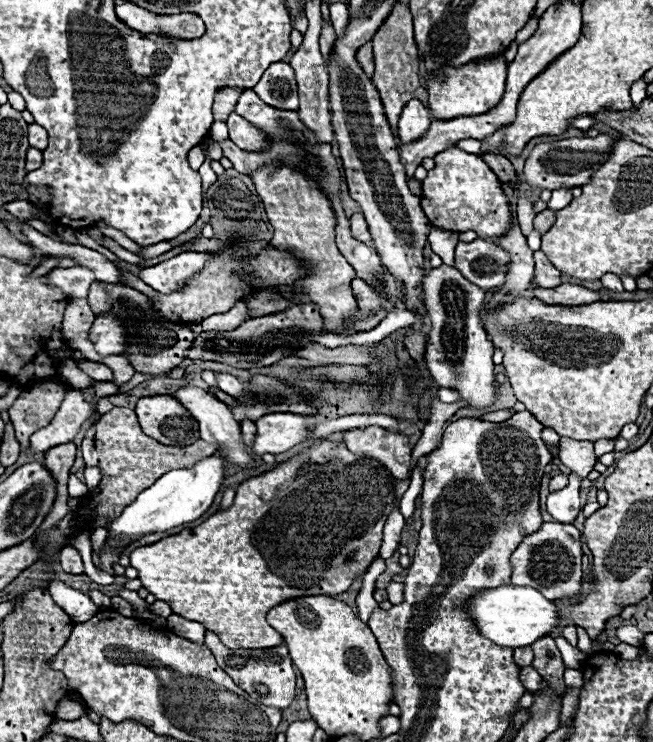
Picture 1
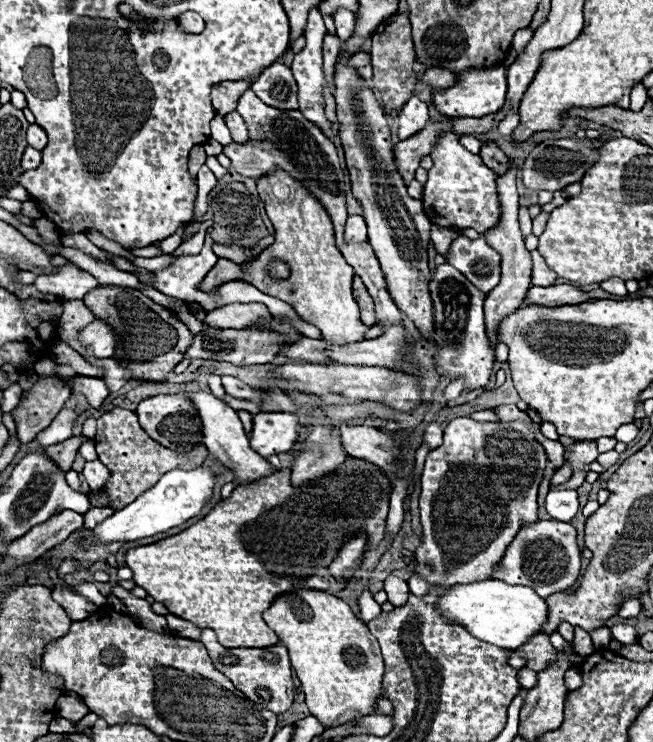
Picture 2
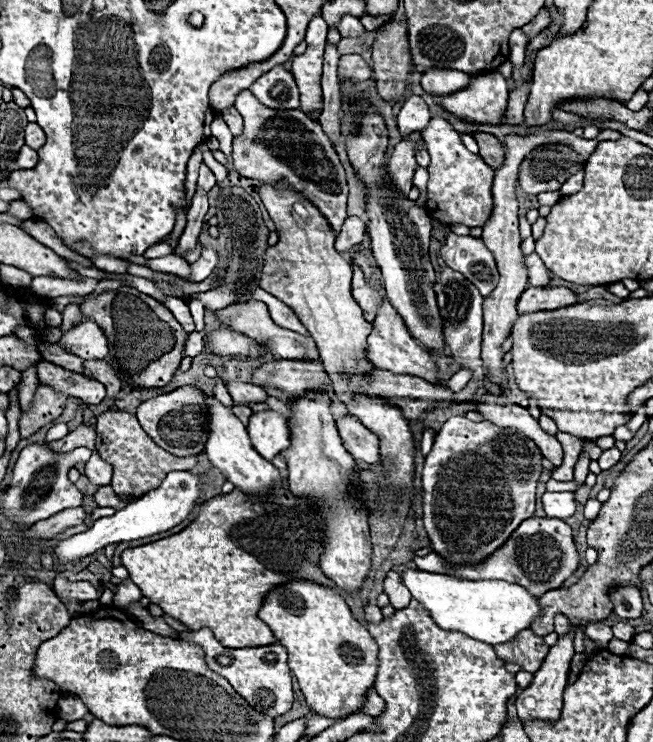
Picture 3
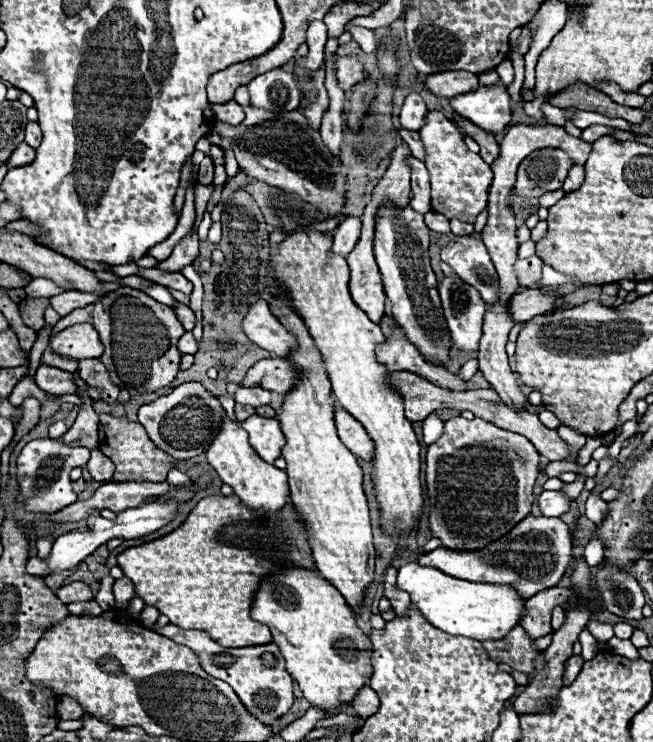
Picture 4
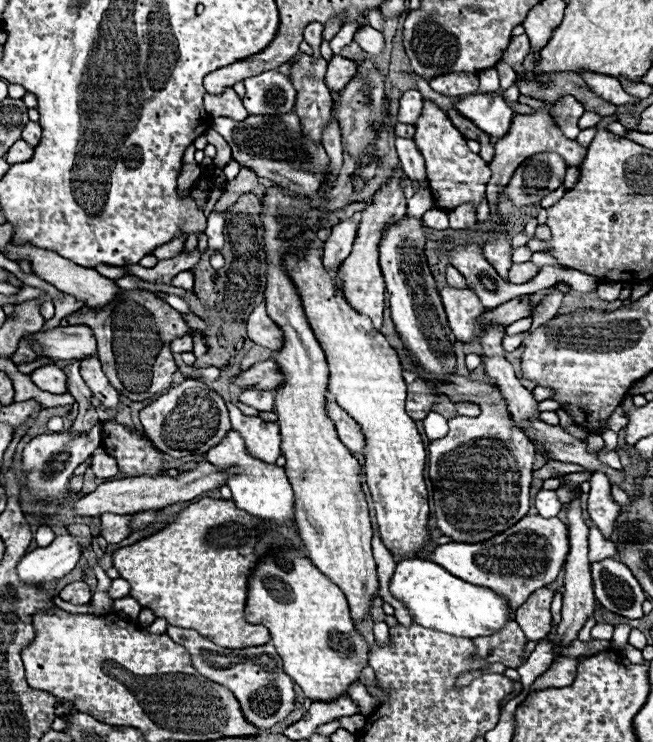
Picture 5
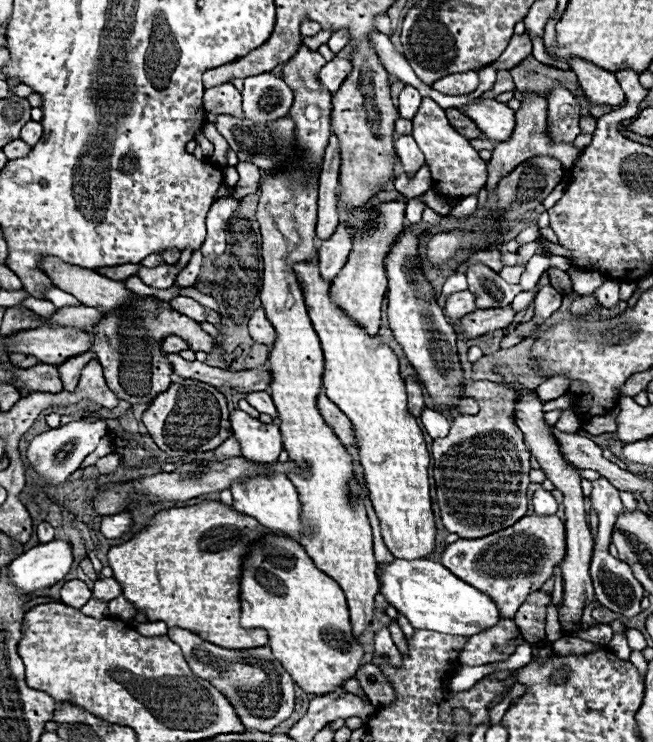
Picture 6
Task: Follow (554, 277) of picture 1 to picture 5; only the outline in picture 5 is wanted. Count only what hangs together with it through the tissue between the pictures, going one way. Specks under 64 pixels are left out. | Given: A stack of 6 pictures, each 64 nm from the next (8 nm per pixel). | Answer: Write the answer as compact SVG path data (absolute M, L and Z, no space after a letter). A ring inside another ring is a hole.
M524 262L524 264L512 264L510 272L508 272L508 280L514 284L522 284L528 282L530 278L536 276L536 266L532 262Z

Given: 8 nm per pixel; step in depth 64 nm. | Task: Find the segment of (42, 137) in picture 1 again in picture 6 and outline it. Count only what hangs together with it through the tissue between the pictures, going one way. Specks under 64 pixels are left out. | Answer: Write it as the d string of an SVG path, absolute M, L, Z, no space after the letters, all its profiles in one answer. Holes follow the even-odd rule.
M32 120L20 132L20 140L24 140L28 146L34 146L40 140L40 136L42 136L42 126L40 122L32 122Z

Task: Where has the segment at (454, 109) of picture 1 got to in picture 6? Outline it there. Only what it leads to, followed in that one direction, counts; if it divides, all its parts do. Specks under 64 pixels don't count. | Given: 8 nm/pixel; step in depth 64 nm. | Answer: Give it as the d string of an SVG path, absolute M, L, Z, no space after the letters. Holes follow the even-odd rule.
M474 100L472 104L464 106L464 112L490 140L504 142L514 132L514 110L510 110L506 104L500 104L496 100Z

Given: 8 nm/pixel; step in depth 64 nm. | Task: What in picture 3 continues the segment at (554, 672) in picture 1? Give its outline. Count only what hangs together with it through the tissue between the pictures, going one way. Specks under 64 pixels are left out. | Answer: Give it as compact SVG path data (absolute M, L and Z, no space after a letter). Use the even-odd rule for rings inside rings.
M522 630L512 642L492 646L496 656L504 662L520 664L524 672L536 672L548 654L548 646L542 642L540 636L532 634L530 630Z

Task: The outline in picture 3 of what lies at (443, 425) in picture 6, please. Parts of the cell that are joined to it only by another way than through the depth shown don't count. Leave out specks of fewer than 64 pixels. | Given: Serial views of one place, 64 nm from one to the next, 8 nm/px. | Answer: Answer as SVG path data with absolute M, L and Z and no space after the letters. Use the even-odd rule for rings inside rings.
M426 426L424 436L422 436L422 444L420 444L422 454L428 454L428 452L430 452L432 444L434 444L434 432L438 432L438 428L436 428L436 426Z

